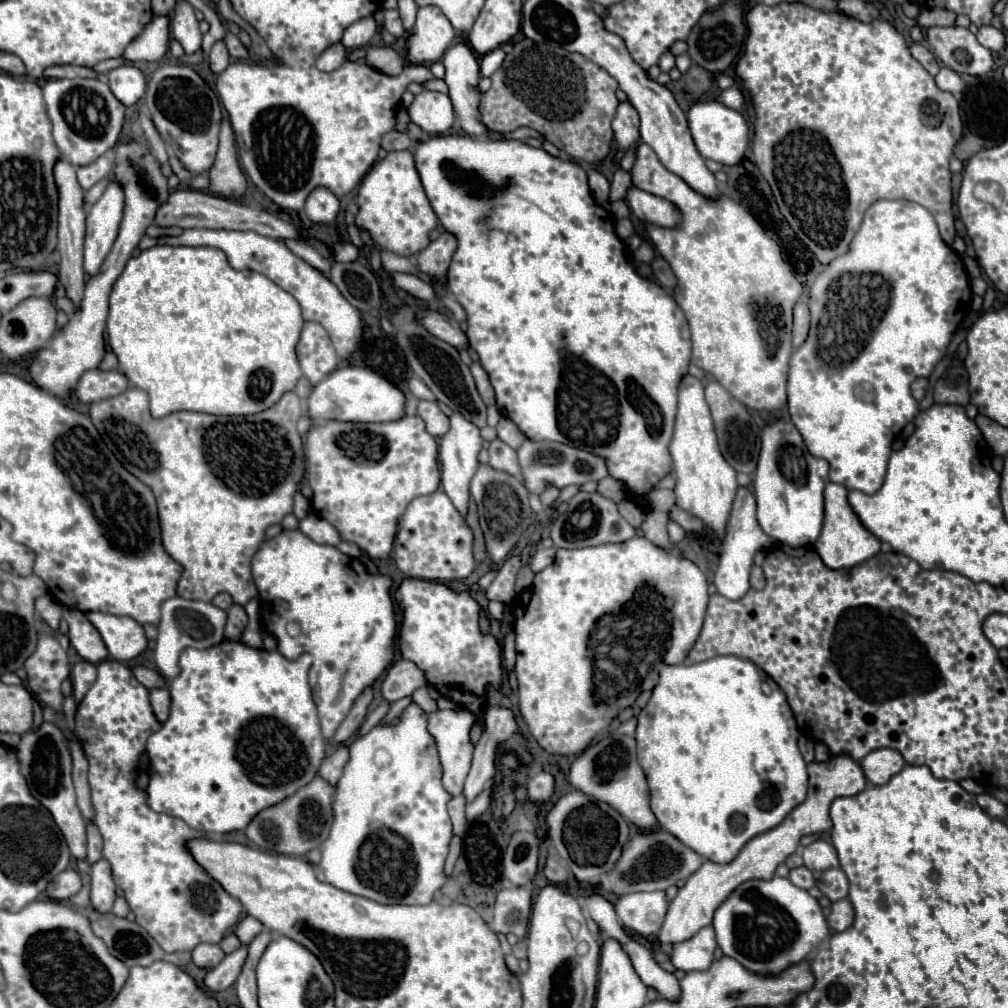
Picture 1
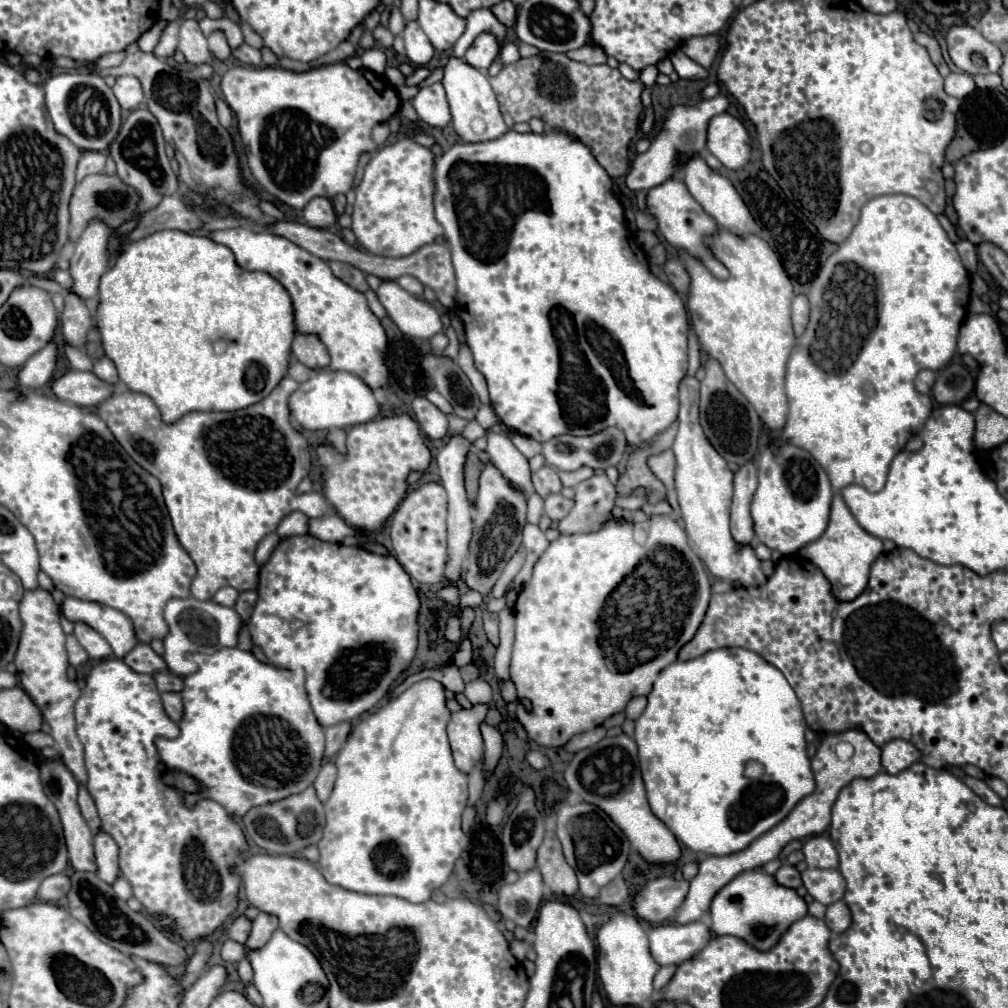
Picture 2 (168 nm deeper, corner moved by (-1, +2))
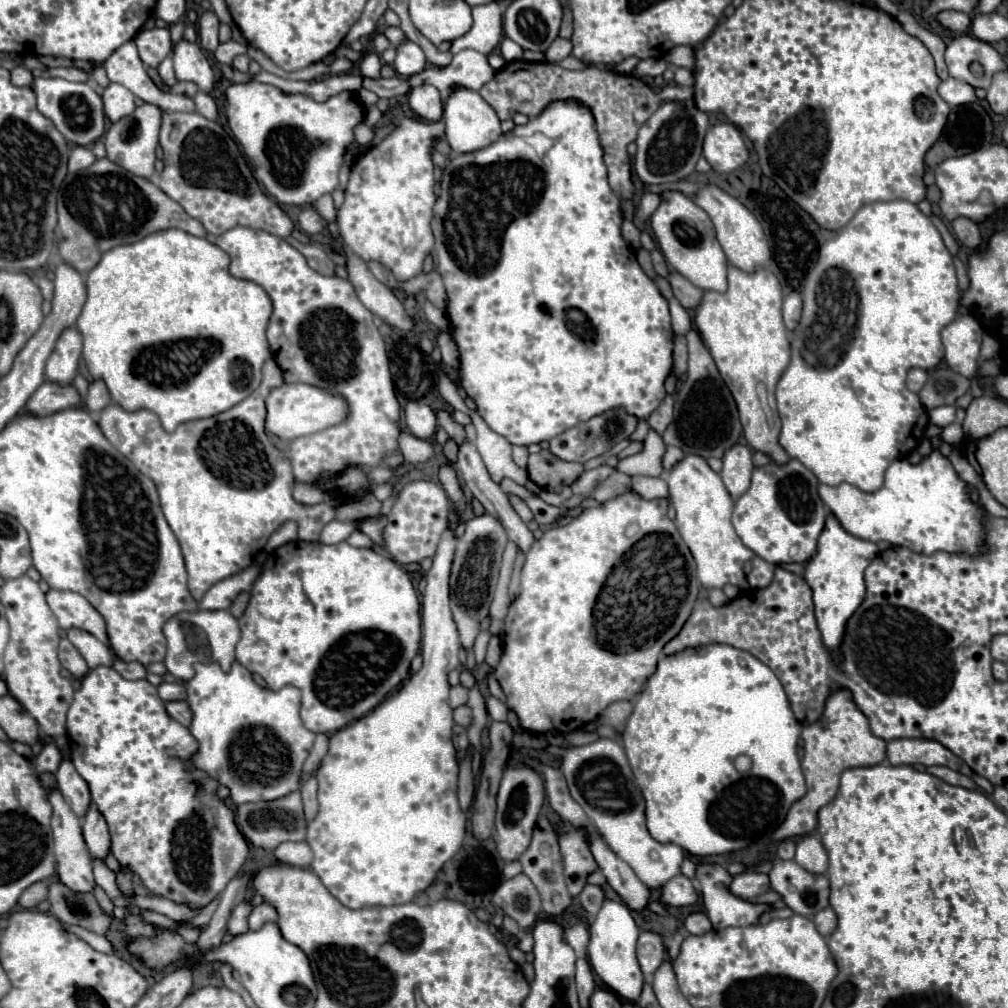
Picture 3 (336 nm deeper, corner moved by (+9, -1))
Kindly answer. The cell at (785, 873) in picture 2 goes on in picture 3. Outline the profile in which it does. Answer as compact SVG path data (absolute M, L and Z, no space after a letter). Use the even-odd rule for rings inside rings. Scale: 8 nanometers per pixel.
M740 873L730 883L730 893L740 899L752 899L770 889L768 875L762 873Z

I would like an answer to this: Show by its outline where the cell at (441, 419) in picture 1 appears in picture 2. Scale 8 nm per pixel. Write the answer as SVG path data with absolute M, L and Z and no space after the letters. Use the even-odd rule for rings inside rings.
M424 396L414 398L412 402L416 420L422 428L422 432L428 438L444 438L448 434L448 418L444 412L440 412L432 402L428 402Z

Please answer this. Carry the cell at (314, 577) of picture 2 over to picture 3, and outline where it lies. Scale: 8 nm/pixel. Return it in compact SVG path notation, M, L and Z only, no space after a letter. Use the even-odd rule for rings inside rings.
M292 541L282 545L280 549L276 549L270 559L266 559L264 569L258 577L258 581L252 587L252 599L244 611L244 615L238 619L240 621L240 629L242 629L242 637L236 645L236 661L242 663L250 673L258 673L270 689L278 691L286 685L294 685L300 689L302 693L302 721L306 725L306 729L310 729L312 733L334 733L342 727L346 727L348 723L352 723L354 719L360 719L362 715L366 715L368 711L372 711L378 703L382 703L382 699L396 689L410 671L410 661L414 659L414 655L420 649L420 601L416 595L416 589L412 585L410 575L390 557L376 553L374 549L358 549L348 545L346 541L338 543L338 545L322 545L322 543L306 543L306 541Z

